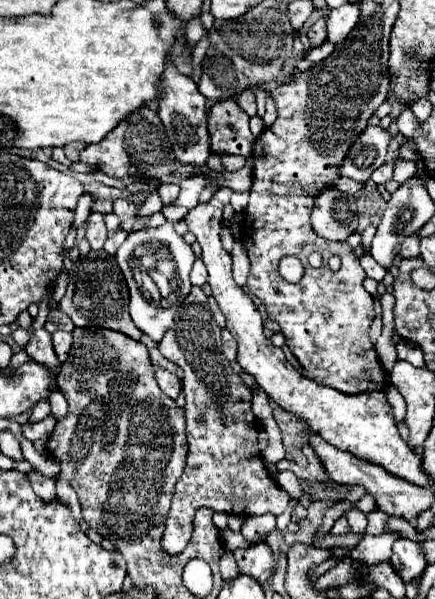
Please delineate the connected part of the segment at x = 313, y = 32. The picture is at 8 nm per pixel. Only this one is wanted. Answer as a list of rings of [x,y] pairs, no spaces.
[[[325,16],[319,18],[311,28],[309,28],[309,42],[311,46],[321,46],[327,40],[327,30],[325,30]]]

